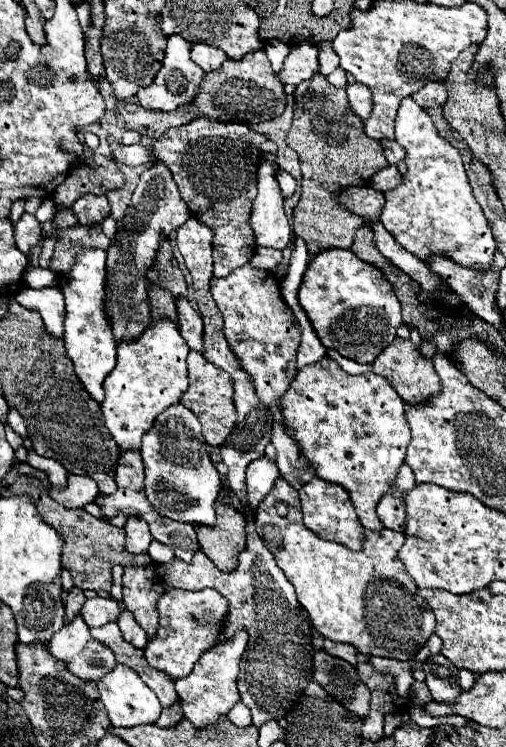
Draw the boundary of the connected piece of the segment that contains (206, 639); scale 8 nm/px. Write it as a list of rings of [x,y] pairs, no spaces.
[[[169,587],[163,595],[159,595],[157,609],[159,609],[159,627],[155,637],[147,641],[145,659],[155,669],[169,673],[173,679],[185,677],[187,673],[191,673],[197,659],[207,649],[219,643],[229,615],[229,603],[215,589],[185,591]]]

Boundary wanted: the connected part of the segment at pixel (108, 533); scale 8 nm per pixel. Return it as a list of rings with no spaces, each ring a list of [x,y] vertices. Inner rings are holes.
[[[31,483],[31,489],[25,493],[33,497],[43,521],[47,521],[51,527],[59,529],[59,533],[63,533],[65,549],[63,549],[61,563],[63,563],[63,569],[67,569],[71,573],[73,583],[79,589],[95,589],[95,591],[105,589],[105,591],[109,591],[113,565],[141,565],[141,567],[145,567],[151,563],[151,557],[147,553],[131,557],[131,553],[125,551],[125,535],[127,533],[123,527],[115,527],[107,519],[95,519],[87,511],[65,509],[59,503],[53,503],[53,499],[49,499],[47,493],[41,493],[39,487],[35,487],[33,483]]]

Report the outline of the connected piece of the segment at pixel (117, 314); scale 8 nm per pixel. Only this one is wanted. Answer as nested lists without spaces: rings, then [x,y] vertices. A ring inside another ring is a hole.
[[[157,161],[141,173],[137,189],[125,211],[121,223],[117,223],[115,243],[107,249],[107,315],[115,333],[115,341],[123,337],[135,337],[151,323],[147,301],[147,277],[145,271],[153,263],[159,241],[183,225],[191,217],[179,189],[165,163]]]

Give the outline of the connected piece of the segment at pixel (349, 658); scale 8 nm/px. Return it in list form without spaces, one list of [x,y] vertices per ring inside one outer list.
[[[325,639],[323,641],[323,649],[327,651],[327,653],[331,653],[333,657],[339,657],[339,659],[345,659],[347,663],[351,663],[351,665],[357,665],[357,651],[355,651],[355,647],[353,645],[349,645],[349,643],[333,643],[333,641],[329,641],[329,639]]]

